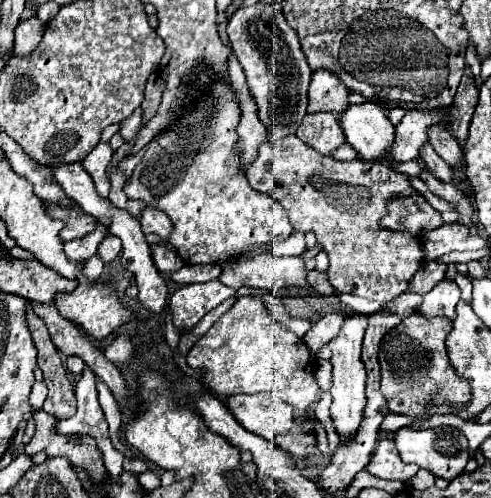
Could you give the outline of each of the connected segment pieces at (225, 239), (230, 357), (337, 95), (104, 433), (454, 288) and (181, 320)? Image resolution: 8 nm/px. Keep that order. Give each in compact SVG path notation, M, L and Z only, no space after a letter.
M226 82L212 84L210 94L204 96L192 112L184 114L172 130L166 130L166 134L154 138L154 142L146 144L138 154L128 156L122 166L116 166L116 170L126 174L124 194L130 200L142 200L146 206L162 210L172 220L174 232L170 242L174 242L174 248L180 256L190 254L190 258L182 258L186 264L222 264L240 256L254 244L282 242L292 232L286 210L276 200L254 190L248 184L244 172L238 168L238 154L234 150L238 140L238 118L240 108L230 86Z
M242 296L234 306L222 314L222 318L192 346L192 350L186 354L186 364L190 368L200 370L200 382L208 386L216 394L254 394L254 392L278 392L292 408L298 424L306 424L306 414L310 412L310 406L318 400L320 386L314 378L316 372L316 358L308 350L302 338L296 338L296 334L290 334L290 330L282 330L278 322L270 318L268 308L254 296Z
M316 70L312 74L308 90L308 114L334 112L342 114L348 106L348 88L328 70Z
M86 366L86 370L80 374L76 382L76 398L78 398L78 410L72 418L60 420L56 426L62 434L88 434L96 440L100 452L104 454L104 464L112 478L118 478L122 474L122 460L124 454L118 452L108 436L108 424L104 420L104 412L98 404L98 392L96 392L96 376Z
M444 278L428 294L424 294L424 302L418 306L418 312L428 318L444 316L448 320L454 320L456 316L454 308L458 302L460 302L458 284L450 278Z
M212 280L204 284L188 284L176 290L168 302L174 328L178 332L192 330L202 320L202 316L206 316L226 298L234 296L234 292L236 292L234 288L222 286L220 280Z

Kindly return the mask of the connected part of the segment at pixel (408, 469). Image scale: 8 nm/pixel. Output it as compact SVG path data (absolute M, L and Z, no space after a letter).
M382 438L378 440L378 446L372 454L370 464L366 466L366 470L376 476L376 478L384 478L384 480L400 480L400 482L408 482L420 468L414 464L404 464L400 460L400 454L394 446L392 438Z

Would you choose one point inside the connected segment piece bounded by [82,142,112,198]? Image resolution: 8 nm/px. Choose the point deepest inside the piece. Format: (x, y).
(96, 162)

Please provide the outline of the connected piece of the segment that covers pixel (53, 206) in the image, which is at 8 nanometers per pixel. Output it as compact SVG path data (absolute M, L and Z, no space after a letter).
M44 202L44 210L52 218L58 218L66 224L60 234L62 242L82 238L98 226L98 218L90 218L80 206L70 206L70 210L62 210L62 206L58 206L58 202Z

